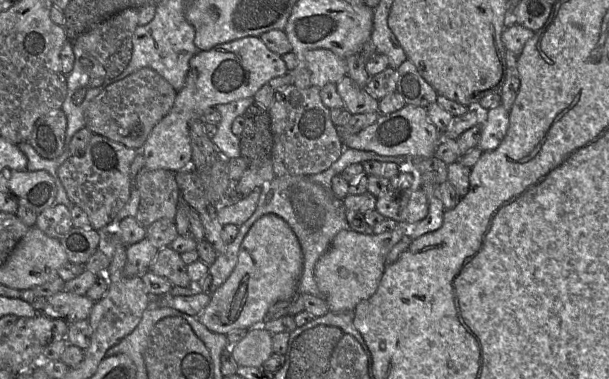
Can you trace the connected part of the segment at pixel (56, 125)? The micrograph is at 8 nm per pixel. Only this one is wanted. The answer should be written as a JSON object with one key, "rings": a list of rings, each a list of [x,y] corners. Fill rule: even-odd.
{"rings":[[[61,109],[37,120],[27,142],[45,159],[56,159],[65,146],[67,119]]]}

